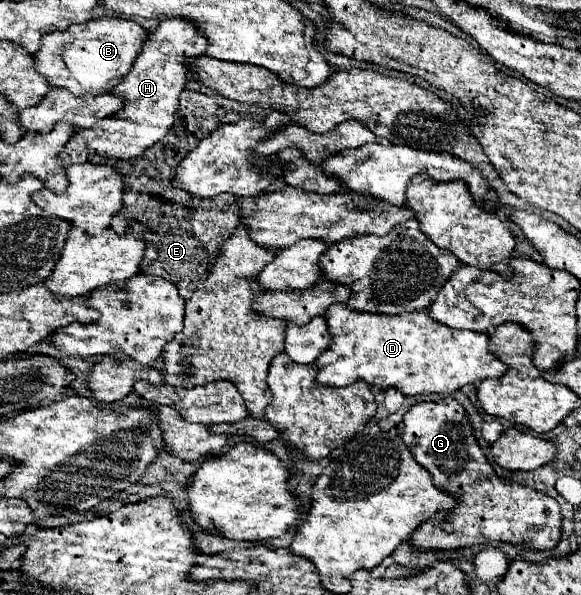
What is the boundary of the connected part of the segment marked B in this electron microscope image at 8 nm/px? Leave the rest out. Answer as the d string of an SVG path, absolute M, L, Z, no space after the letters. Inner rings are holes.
M106 16L90 20L86 24L70 26L62 32L52 32L42 38L42 46L36 52L36 70L46 76L52 86L68 88L76 96L84 94L106 94L110 92L132 68L136 54L142 52L142 46L148 38L148 32L134 20Z

